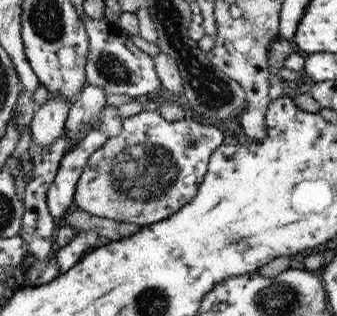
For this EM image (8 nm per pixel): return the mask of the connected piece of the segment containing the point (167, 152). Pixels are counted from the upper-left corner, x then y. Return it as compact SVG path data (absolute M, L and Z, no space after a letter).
M142 111L138 115L127 117L123 120L122 131L118 135L111 137L87 159L81 177L78 179L76 185L74 206L87 211L90 215L102 217L104 219L115 219L116 221L135 223L140 224L141 226L158 223L159 221L174 215L177 211L180 211L180 209L196 197L198 188L202 185L202 180L204 180L204 176L206 176L210 156L222 145L223 139L224 135L218 128L202 125L202 123L198 123L189 117L186 117L182 121L166 121L158 111Z

